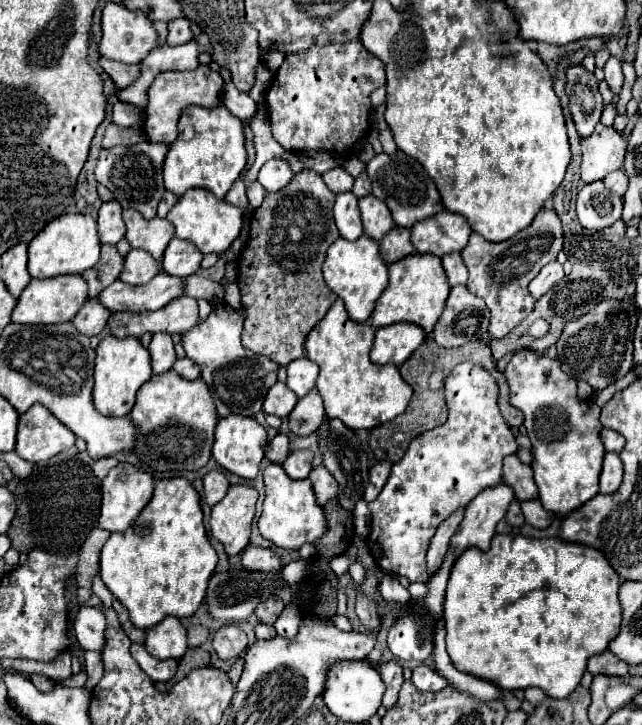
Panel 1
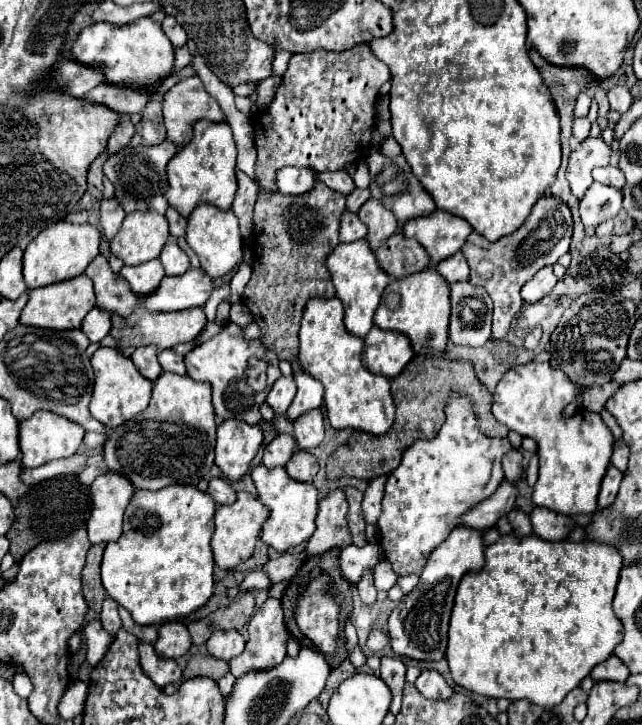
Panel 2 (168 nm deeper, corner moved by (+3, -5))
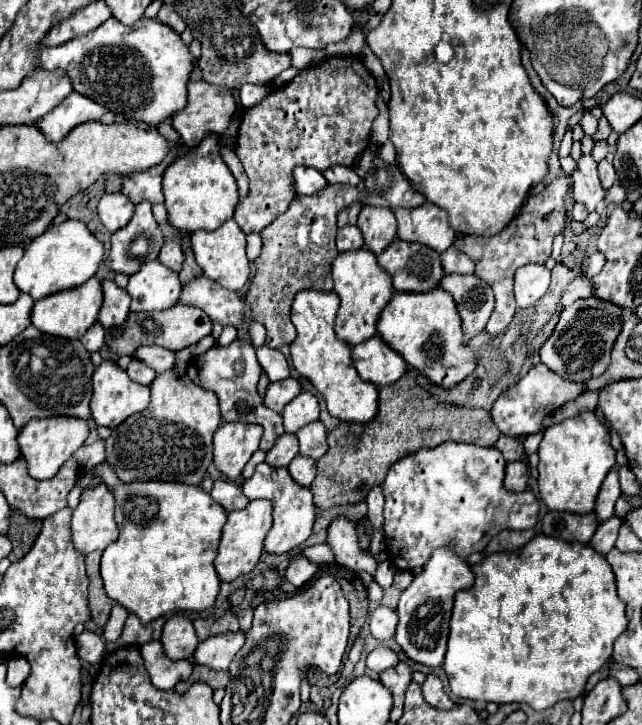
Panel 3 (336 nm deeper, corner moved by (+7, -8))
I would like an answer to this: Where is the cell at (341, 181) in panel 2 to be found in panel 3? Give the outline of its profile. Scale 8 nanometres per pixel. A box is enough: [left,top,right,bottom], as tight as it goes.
[323,166,361,186]

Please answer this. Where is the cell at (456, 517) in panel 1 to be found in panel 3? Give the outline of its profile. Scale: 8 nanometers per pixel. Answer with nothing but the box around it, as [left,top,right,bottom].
[505,460,529,492]

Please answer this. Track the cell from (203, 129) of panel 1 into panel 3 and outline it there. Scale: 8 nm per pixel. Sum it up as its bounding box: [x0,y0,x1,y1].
[163,134,239,230]

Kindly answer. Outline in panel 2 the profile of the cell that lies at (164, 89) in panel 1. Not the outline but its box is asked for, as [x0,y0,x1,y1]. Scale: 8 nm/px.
[163,75,223,147]

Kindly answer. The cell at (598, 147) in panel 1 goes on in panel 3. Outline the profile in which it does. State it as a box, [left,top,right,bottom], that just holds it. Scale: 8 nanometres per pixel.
[573,154,605,212]

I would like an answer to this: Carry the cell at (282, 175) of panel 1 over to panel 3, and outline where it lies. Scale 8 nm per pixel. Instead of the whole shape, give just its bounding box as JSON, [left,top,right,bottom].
[295,166,327,194]

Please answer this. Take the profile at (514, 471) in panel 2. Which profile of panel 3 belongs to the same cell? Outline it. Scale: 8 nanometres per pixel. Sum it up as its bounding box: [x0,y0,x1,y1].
[495,434,523,462]

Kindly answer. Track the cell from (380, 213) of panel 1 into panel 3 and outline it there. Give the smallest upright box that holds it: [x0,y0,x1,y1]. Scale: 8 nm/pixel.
[357,206,395,256]

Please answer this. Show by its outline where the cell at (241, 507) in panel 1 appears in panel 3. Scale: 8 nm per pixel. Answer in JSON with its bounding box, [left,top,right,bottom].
[215,500,273,582]

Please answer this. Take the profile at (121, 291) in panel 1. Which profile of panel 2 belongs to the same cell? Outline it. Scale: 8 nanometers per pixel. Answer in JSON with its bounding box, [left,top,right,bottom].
[137,269,213,311]

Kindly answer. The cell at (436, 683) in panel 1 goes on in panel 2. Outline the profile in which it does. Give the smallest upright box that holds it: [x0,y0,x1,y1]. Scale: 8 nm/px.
[415,669,453,699]

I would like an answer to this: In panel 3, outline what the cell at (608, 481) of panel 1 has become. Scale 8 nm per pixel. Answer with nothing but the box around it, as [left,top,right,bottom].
[595,468,621,520]

